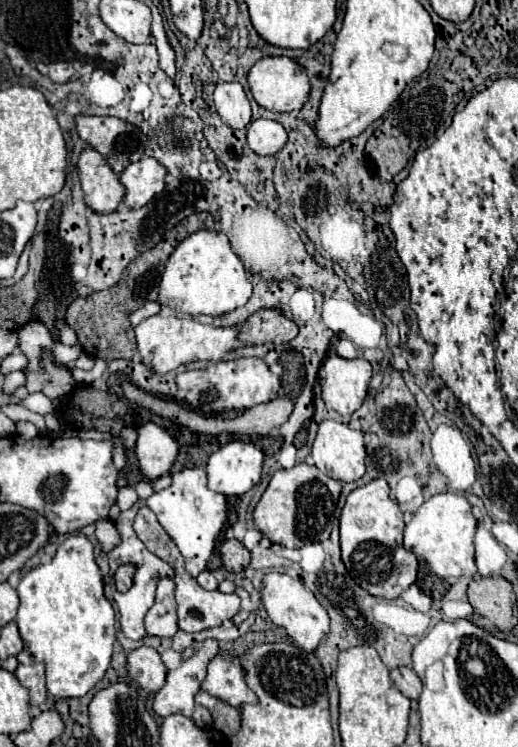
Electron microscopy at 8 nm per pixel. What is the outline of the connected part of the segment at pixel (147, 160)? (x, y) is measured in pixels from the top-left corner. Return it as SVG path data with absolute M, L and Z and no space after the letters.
M144 155L140 161L128 165L120 175L120 183L126 189L124 203L130 209L144 207L154 195L158 195L166 187L164 177L166 169L154 157Z

